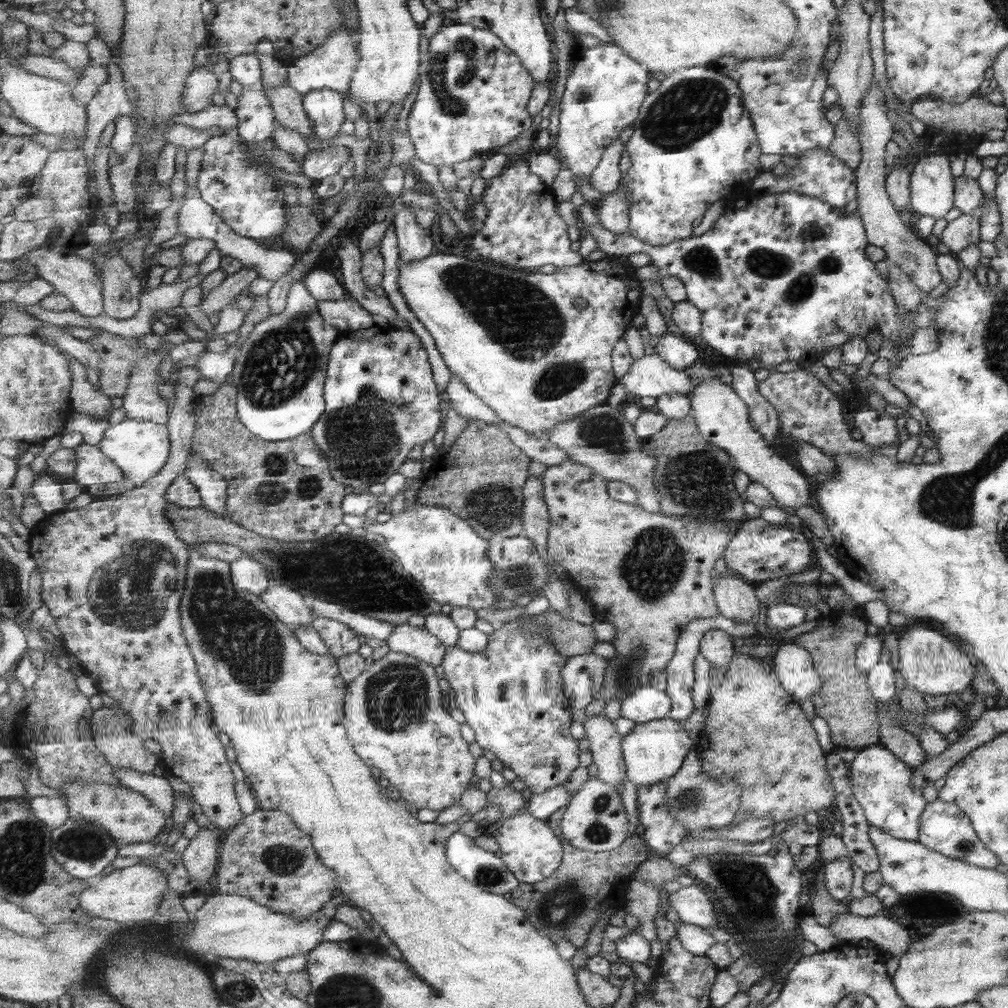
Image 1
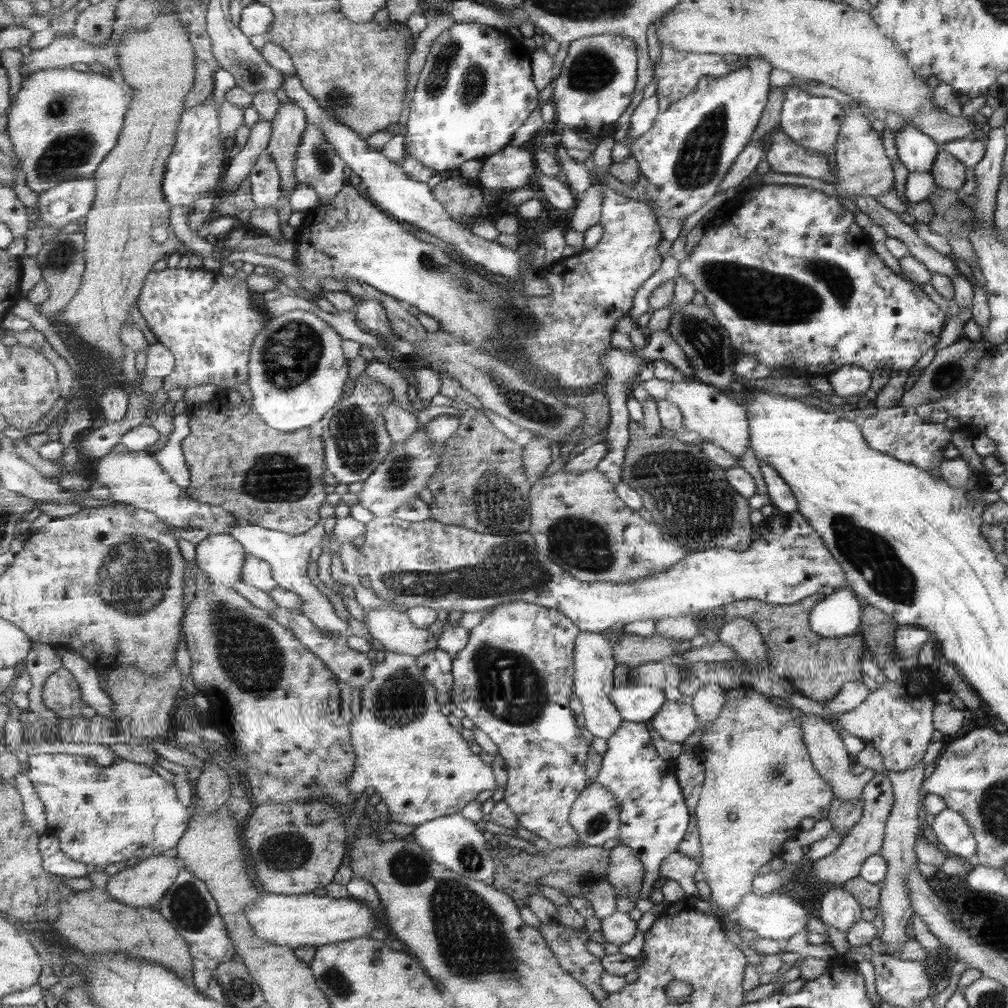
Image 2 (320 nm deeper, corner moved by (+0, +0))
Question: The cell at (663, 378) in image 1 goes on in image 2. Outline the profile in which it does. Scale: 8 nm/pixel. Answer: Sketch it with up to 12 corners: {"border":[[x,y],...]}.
{"border":[[654,376],[641,385],[671,400],[683,427],[739,463],[750,440],[745,408],[711,385]]}

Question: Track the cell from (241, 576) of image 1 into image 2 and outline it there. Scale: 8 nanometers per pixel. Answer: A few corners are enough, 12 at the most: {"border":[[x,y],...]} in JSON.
{"border":[[208,535],[196,562],[213,584],[242,581],[247,552],[233,535]]}

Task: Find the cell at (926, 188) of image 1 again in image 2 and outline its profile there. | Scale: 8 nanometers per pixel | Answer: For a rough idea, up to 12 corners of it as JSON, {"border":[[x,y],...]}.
{"border":[[905,121],[893,133],[908,172],[930,172],[939,145]]}

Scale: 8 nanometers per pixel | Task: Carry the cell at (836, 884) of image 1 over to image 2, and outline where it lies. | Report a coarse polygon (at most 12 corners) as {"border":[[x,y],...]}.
{"border":[[844,886],[823,890],[818,918],[847,932],[861,919]]}

